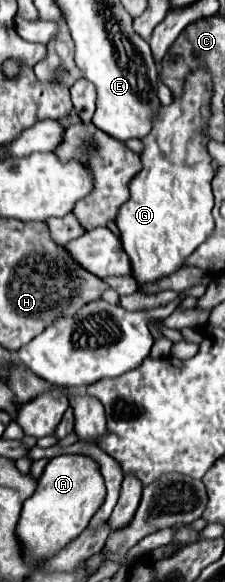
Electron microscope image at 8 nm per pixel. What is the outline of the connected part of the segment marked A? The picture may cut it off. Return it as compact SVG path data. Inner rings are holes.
M62 454L52 458L38 480L36 492L24 502L22 516L16 528L26 562L40 564L62 550L88 526L90 518L96 514L104 498L106 486L96 460L84 454Z

